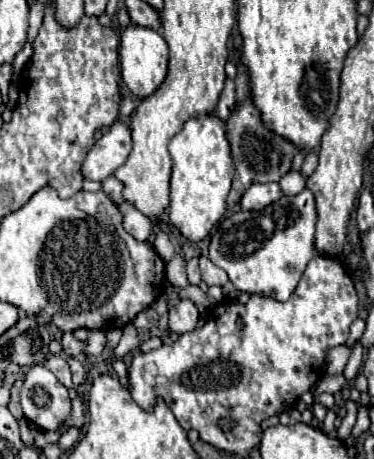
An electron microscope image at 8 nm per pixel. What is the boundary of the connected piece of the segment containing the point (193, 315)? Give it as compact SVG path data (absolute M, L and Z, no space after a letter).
M181 299L171 311L169 311L169 331L173 333L189 333L197 327L197 307L189 299Z

